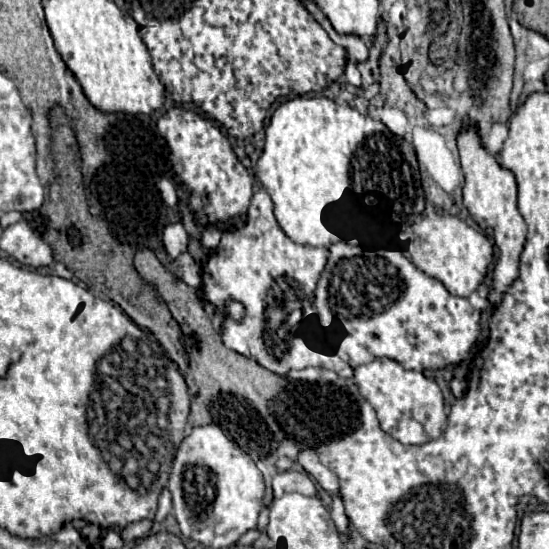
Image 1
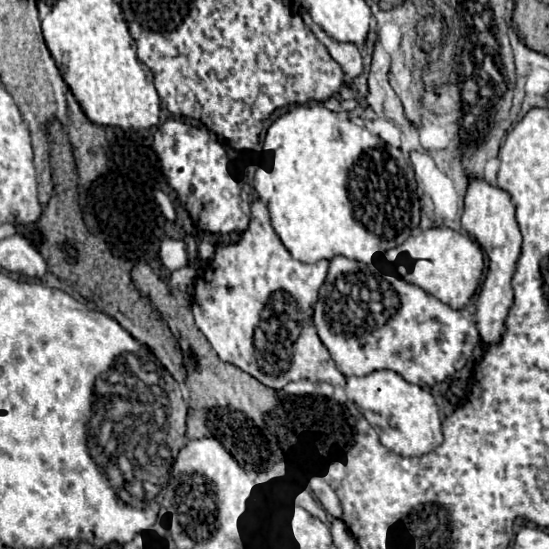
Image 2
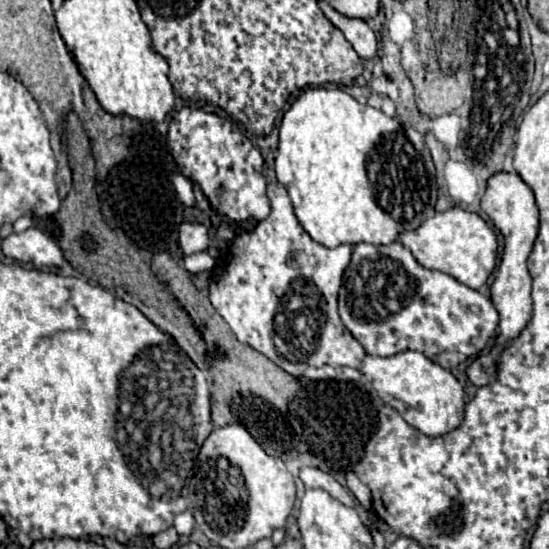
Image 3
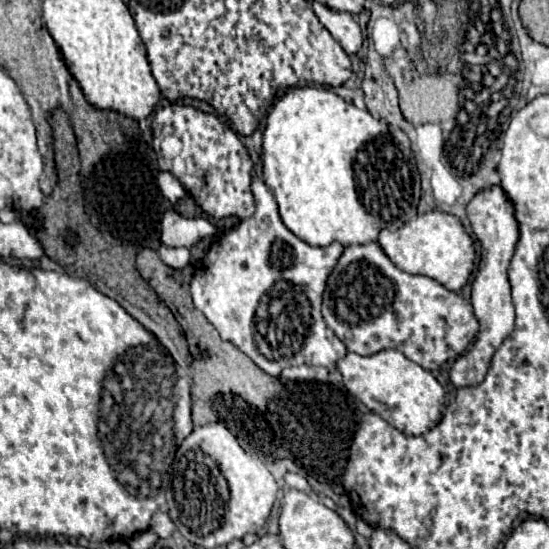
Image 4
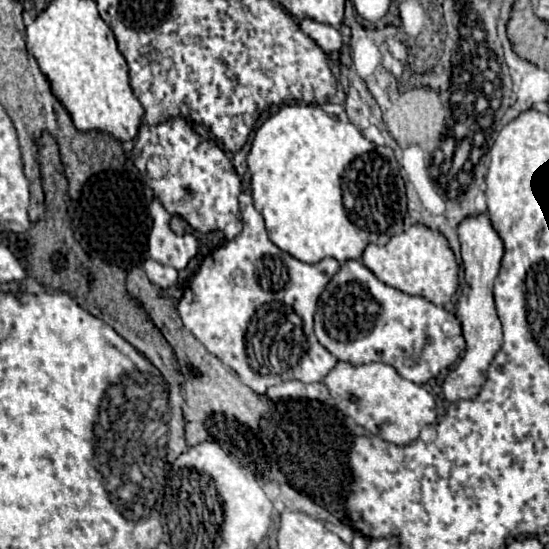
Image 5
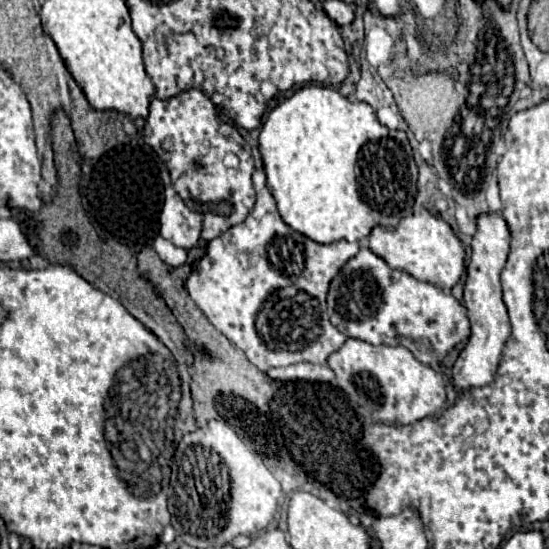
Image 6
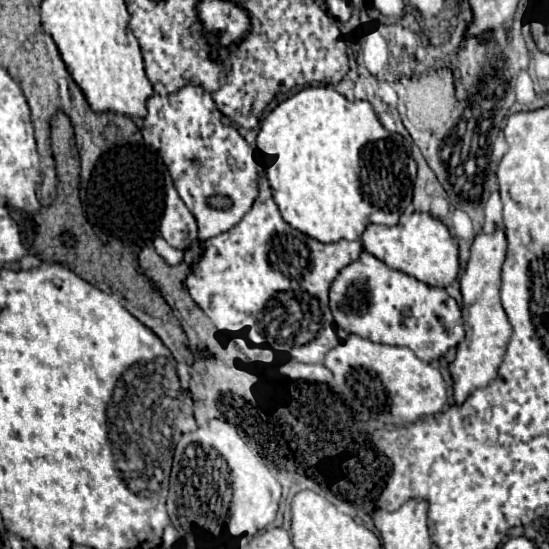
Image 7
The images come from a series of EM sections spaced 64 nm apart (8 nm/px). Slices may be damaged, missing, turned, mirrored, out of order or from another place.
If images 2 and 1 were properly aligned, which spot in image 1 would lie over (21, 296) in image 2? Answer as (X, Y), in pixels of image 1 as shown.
(24, 282)

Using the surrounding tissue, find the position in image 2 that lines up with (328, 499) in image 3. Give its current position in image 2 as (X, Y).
(302, 514)

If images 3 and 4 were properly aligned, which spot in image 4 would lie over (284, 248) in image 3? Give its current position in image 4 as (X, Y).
(267, 248)

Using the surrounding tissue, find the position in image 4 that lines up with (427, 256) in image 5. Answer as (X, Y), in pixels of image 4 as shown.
(438, 240)

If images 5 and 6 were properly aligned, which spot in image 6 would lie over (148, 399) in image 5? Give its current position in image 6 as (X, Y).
(157, 378)

